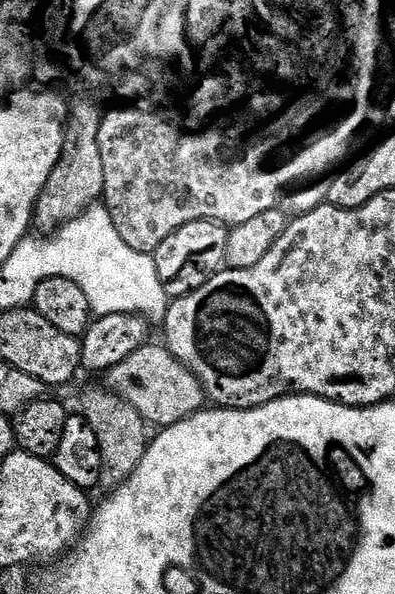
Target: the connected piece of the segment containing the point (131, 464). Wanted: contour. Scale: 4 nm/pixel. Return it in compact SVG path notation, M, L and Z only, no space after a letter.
M108 388L101 390L89 390L81 398L80 417L91 424L91 432L95 434L95 440L99 440L99 452L101 453L101 486L107 488L116 488L139 468L139 460L143 460L147 437L145 438L145 429L147 423L127 400L123 400L117 394L112 394Z

